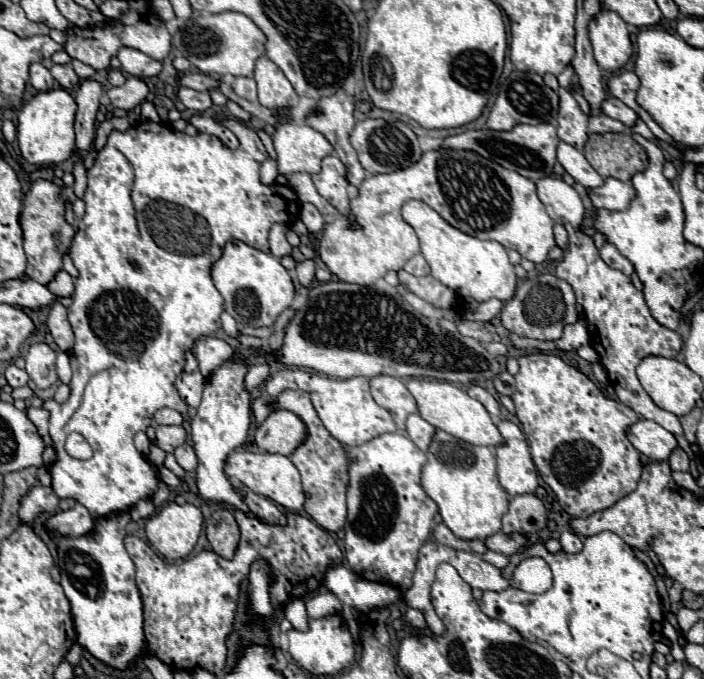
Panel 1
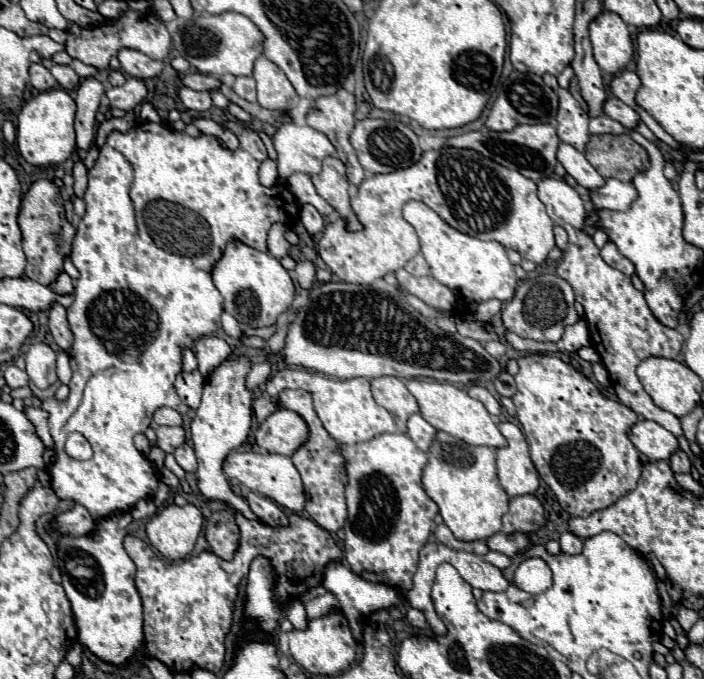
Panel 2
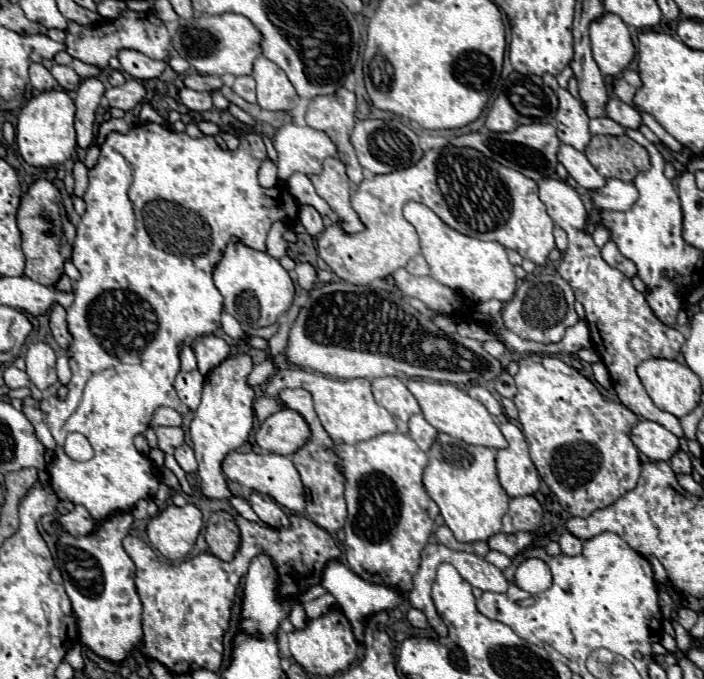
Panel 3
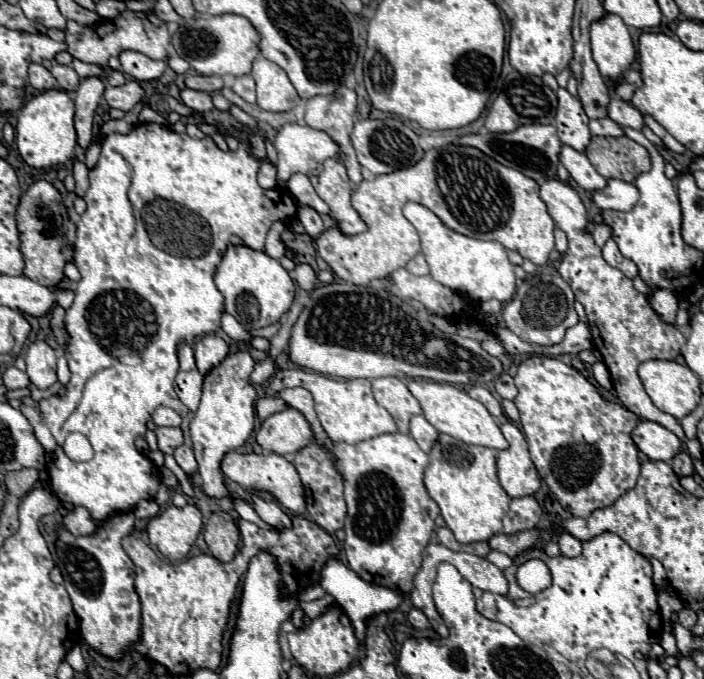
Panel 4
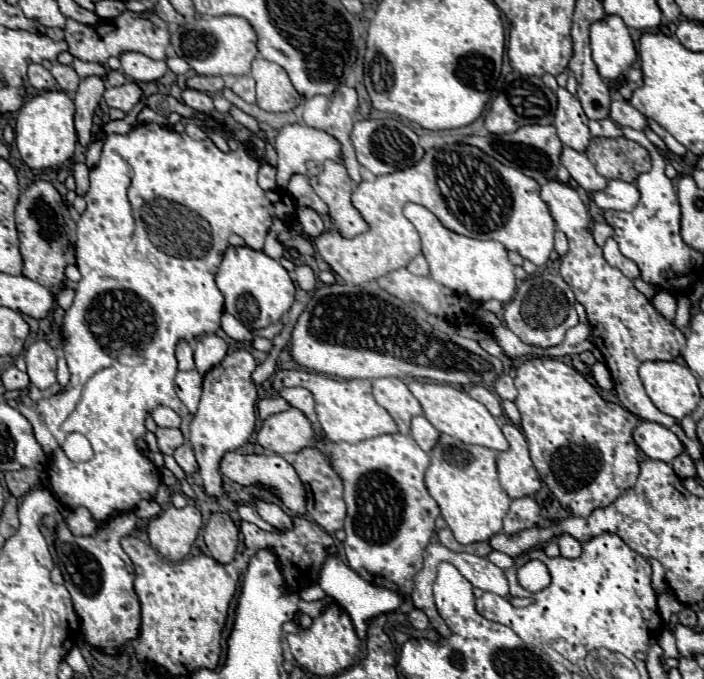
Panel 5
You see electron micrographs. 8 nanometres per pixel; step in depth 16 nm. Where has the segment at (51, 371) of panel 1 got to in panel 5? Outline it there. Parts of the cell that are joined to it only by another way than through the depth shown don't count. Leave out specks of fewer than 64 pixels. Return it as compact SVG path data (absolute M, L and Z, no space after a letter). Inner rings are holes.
M38 340L28 346L26 350L26 366L28 366L28 376L34 386L40 390L46 390L56 382L56 354L50 348L50 344Z

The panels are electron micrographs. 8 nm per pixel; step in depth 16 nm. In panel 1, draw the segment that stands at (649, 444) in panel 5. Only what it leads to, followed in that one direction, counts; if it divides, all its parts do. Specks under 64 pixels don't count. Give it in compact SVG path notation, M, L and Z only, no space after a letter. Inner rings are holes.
M640 418L638 422L634 422L628 428L626 436L640 454L644 454L644 456L648 456L650 460L656 460L656 462L666 460L670 456L672 448L678 446L674 434L670 434L660 424L646 420L646 418Z

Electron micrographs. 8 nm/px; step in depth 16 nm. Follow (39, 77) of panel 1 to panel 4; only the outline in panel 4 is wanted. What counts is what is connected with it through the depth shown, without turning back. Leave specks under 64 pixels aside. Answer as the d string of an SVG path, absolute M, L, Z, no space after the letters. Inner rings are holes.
M30 64L28 74L30 74L30 84L36 90L52 90L52 88L56 88L54 76L42 64Z

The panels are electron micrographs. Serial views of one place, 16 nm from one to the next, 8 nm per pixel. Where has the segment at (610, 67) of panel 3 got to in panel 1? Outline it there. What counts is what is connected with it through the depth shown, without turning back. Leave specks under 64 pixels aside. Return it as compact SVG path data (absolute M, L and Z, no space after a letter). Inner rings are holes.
M600 10L588 24L594 58L600 68L614 72L632 56L632 42L626 22L612 10Z

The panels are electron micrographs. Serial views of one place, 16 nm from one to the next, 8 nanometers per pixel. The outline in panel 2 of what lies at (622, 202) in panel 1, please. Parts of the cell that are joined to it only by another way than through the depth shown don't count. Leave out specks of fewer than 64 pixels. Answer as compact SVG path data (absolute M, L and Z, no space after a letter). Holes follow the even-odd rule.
M608 178L602 188L590 192L596 208L606 210L628 210L632 200L636 198L636 188L632 184L624 184L616 178Z

